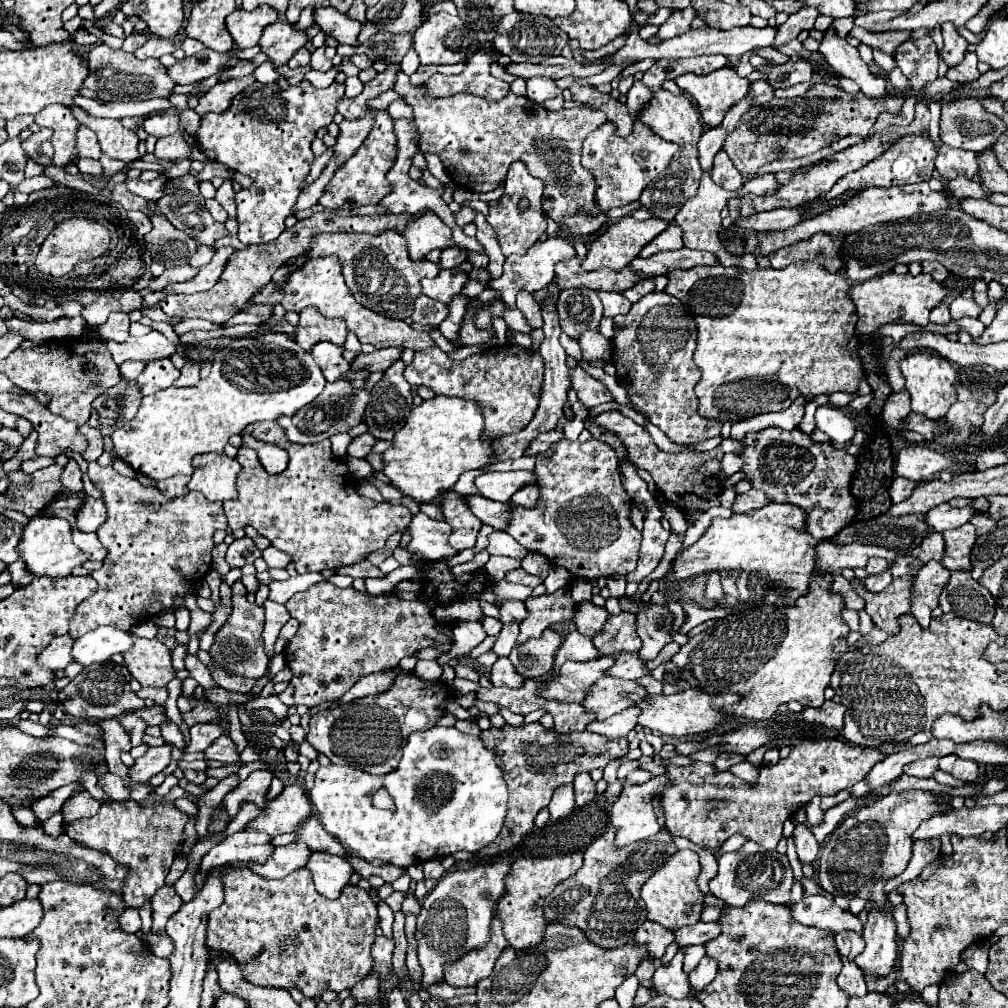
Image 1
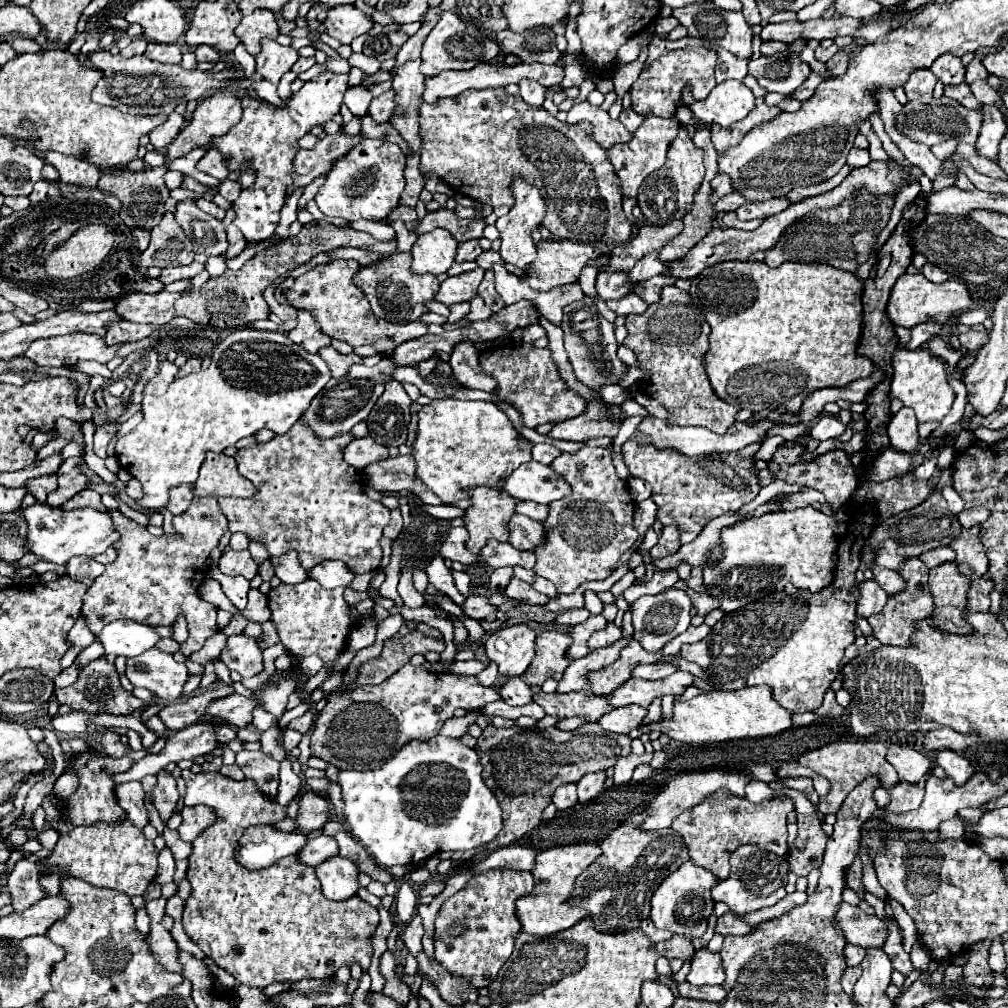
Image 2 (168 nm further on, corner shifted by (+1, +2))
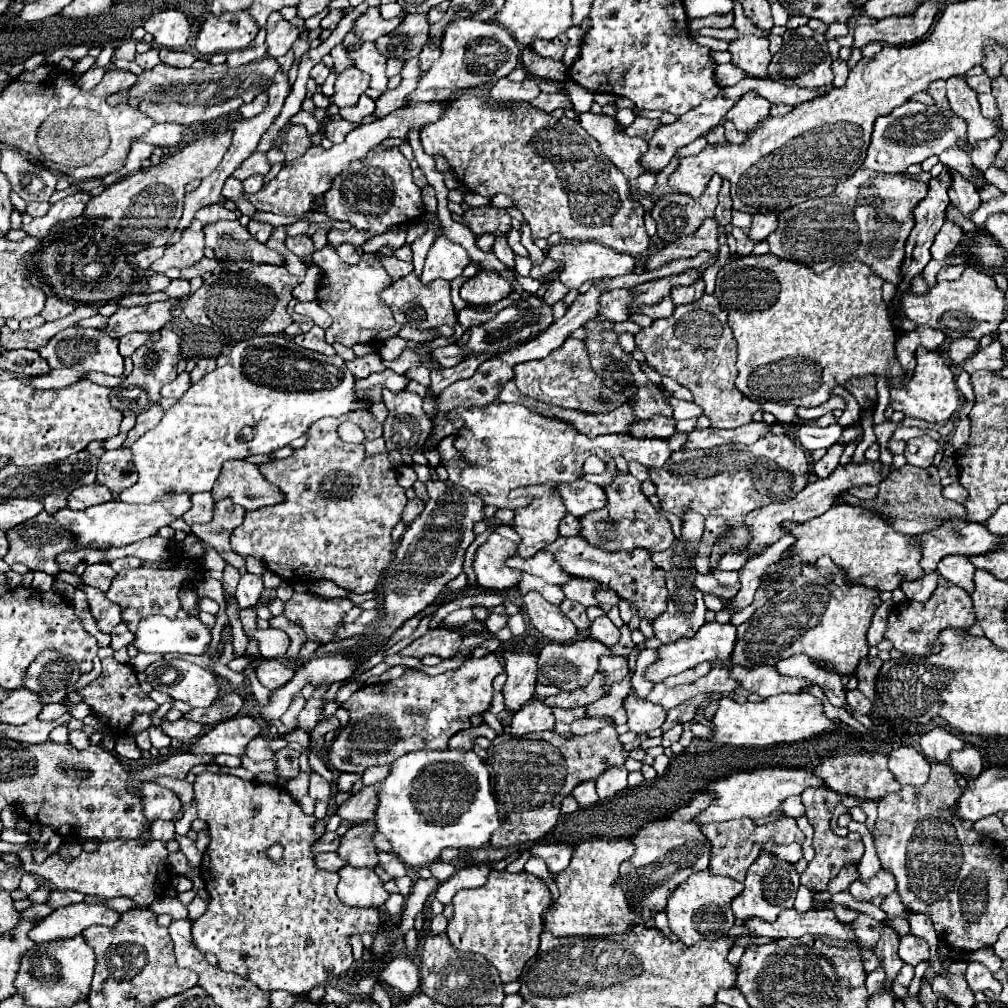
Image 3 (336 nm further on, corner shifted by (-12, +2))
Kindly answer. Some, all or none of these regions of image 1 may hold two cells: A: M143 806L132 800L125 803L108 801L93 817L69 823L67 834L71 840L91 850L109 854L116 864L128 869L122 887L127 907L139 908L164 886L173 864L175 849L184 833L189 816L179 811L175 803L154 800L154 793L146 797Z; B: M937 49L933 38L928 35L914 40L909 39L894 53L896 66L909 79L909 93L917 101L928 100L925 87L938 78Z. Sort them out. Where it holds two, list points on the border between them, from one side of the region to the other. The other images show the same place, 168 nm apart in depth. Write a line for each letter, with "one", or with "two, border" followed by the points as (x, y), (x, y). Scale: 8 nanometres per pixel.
A: one
B: one

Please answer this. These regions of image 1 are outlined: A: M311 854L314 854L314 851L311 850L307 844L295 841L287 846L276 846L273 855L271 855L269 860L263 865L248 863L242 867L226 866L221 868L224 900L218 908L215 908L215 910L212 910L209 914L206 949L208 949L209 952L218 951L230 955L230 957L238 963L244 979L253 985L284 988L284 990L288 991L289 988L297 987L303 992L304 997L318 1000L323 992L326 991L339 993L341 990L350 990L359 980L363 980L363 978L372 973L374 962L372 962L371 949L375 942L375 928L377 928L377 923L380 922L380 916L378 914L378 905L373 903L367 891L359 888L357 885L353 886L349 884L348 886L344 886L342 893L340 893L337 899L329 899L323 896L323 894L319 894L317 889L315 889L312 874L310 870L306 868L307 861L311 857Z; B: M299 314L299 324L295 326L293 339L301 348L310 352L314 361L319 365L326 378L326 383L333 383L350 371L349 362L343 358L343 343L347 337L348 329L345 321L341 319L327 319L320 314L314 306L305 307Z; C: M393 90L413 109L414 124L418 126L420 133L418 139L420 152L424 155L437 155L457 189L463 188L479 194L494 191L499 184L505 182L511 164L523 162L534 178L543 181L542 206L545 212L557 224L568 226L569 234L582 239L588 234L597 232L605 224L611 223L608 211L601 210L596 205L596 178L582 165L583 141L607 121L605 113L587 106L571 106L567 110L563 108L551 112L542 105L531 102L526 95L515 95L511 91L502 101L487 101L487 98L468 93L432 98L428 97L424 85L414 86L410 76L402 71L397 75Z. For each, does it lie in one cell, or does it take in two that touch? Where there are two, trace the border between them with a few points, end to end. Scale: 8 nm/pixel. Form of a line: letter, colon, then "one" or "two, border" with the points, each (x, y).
A: two, border (245, 867), (249, 867), (267, 878), (283, 877), (299, 867), (305, 867)
B: two, border (341, 347), (330, 341), (323, 340), (319, 341), (310, 351)
C: one

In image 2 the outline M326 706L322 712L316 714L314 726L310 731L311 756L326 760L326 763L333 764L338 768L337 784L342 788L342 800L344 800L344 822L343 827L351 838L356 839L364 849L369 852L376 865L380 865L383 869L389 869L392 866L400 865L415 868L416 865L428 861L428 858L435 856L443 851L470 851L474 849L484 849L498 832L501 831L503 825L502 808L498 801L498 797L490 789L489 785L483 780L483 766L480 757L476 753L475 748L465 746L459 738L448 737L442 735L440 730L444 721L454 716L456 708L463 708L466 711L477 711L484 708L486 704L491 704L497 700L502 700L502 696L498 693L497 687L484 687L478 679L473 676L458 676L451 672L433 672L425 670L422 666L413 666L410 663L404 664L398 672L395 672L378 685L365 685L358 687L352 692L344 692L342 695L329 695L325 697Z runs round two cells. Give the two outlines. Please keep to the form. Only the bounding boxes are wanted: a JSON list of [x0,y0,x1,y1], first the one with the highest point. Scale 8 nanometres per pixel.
[[310,664,502,770],[336,733,503,869]]

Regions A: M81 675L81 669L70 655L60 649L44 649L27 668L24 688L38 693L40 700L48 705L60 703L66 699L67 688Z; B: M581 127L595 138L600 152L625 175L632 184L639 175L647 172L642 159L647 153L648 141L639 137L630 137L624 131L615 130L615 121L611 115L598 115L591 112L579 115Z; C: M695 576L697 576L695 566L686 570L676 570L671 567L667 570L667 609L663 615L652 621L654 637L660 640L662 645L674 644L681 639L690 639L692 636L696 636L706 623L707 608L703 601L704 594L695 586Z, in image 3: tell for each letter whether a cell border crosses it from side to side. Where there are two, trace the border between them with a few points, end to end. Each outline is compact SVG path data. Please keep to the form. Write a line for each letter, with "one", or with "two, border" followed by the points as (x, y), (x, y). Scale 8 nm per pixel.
A: one
B: one
C: one

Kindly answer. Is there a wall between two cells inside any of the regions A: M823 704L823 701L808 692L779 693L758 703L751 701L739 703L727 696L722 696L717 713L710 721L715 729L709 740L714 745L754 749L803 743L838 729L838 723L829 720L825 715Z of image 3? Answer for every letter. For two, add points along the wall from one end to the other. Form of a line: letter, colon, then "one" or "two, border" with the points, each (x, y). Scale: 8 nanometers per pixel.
A: one

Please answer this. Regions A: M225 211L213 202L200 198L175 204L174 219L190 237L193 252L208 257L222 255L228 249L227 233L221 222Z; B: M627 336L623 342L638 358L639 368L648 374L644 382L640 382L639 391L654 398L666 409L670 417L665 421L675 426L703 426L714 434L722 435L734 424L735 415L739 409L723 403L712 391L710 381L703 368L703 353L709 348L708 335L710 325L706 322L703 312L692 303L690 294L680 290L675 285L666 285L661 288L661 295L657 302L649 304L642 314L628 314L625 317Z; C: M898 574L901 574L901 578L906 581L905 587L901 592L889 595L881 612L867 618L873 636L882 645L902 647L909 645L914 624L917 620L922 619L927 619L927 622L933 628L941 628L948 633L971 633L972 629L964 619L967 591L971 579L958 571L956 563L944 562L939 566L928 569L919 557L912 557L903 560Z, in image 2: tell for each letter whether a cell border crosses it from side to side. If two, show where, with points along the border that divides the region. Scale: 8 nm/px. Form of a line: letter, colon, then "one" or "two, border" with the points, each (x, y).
A: two, border (196, 201), (195, 203), (202, 210), (220, 221)
B: one
C: two, border (929, 569), (927, 571), (927, 585), (932, 598), (933, 609), (926, 618)

